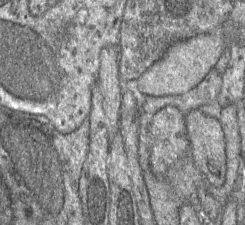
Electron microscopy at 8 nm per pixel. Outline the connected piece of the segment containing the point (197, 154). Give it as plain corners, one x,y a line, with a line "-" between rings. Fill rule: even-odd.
199,109
187,113
185,120
194,163
212,184
222,185
226,176
226,154
220,121

